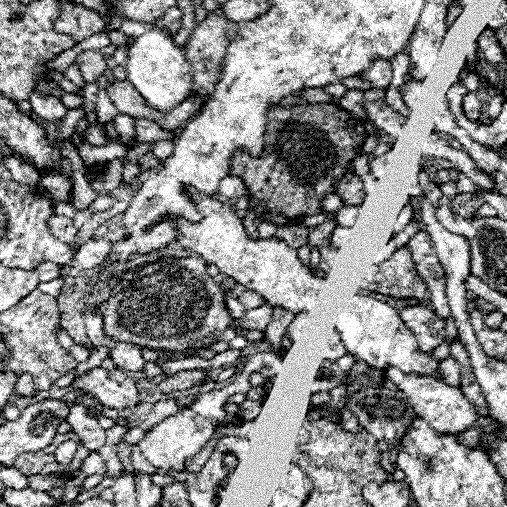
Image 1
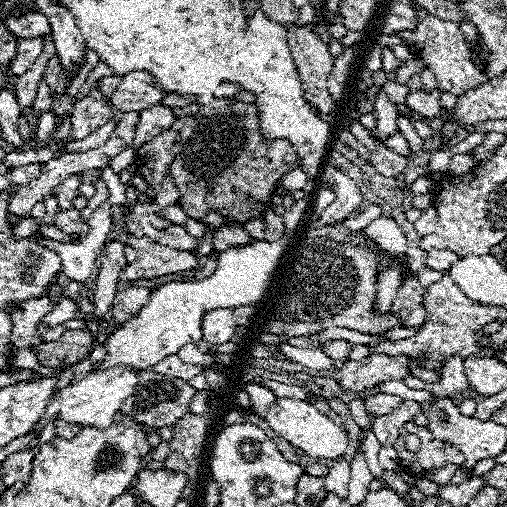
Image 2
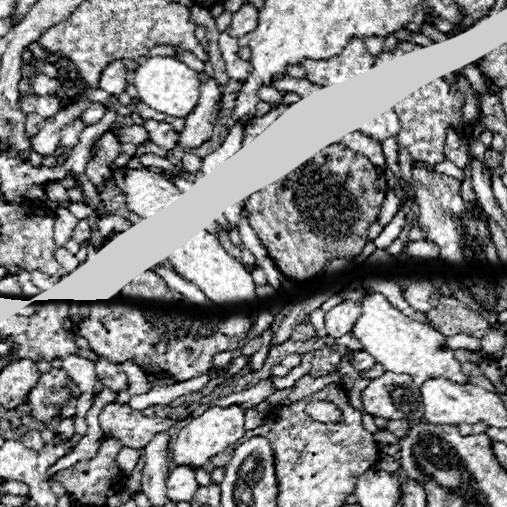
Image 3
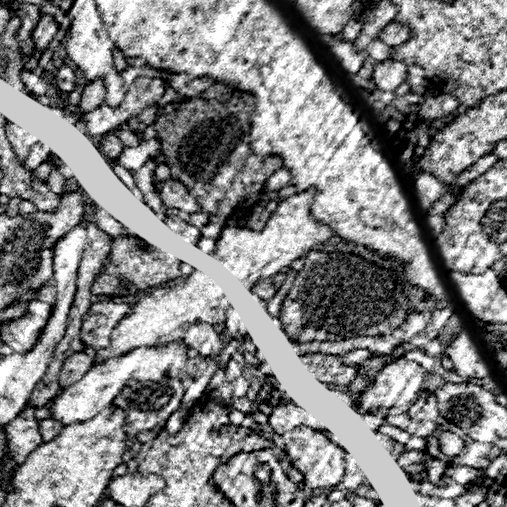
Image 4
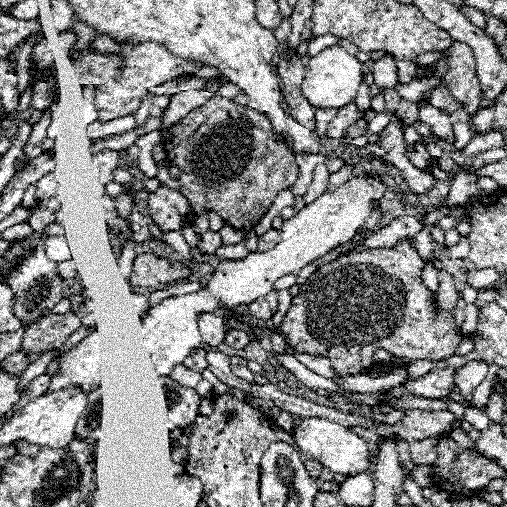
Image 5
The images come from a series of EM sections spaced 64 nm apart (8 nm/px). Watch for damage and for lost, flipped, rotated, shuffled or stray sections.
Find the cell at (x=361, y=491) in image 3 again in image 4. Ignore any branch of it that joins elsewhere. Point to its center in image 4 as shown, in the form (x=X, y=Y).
(x=132, y=492)

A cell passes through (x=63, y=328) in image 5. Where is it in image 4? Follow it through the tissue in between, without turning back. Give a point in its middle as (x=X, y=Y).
(x=23, y=335)

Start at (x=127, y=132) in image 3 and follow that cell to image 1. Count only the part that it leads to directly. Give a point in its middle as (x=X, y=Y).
(x=146, y=131)

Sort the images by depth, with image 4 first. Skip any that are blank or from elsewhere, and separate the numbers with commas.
4, 1, 2, 5, 3

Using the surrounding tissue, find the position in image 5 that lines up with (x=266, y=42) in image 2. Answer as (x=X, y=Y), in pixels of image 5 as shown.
(x=255, y=44)

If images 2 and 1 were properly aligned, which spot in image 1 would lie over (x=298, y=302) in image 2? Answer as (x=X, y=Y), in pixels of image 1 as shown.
(x=162, y=316)

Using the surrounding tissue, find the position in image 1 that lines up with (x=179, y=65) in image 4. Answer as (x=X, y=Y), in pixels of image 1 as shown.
(x=346, y=76)

